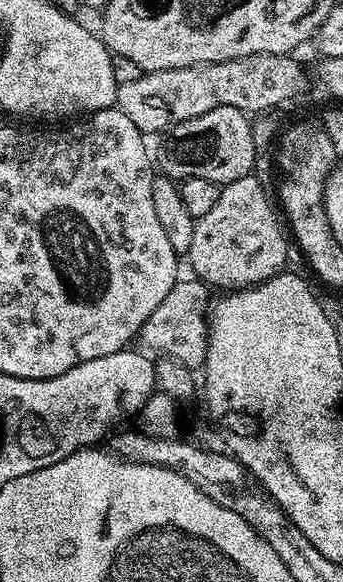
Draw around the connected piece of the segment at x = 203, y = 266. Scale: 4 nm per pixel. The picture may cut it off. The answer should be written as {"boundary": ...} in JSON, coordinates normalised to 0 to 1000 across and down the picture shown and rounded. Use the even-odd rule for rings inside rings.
{"boundary":[[[735,297],[676,314],[647,316],[621,359],[609,359],[598,373],[569,378],[563,421],[551,421],[542,443],[557,445],[557,459],[571,466],[560,467],[618,495],[741,493],[749,486],[793,479],[834,460],[825,457],[837,452],[840,405],[793,337],[778,337],[749,302]]]}

